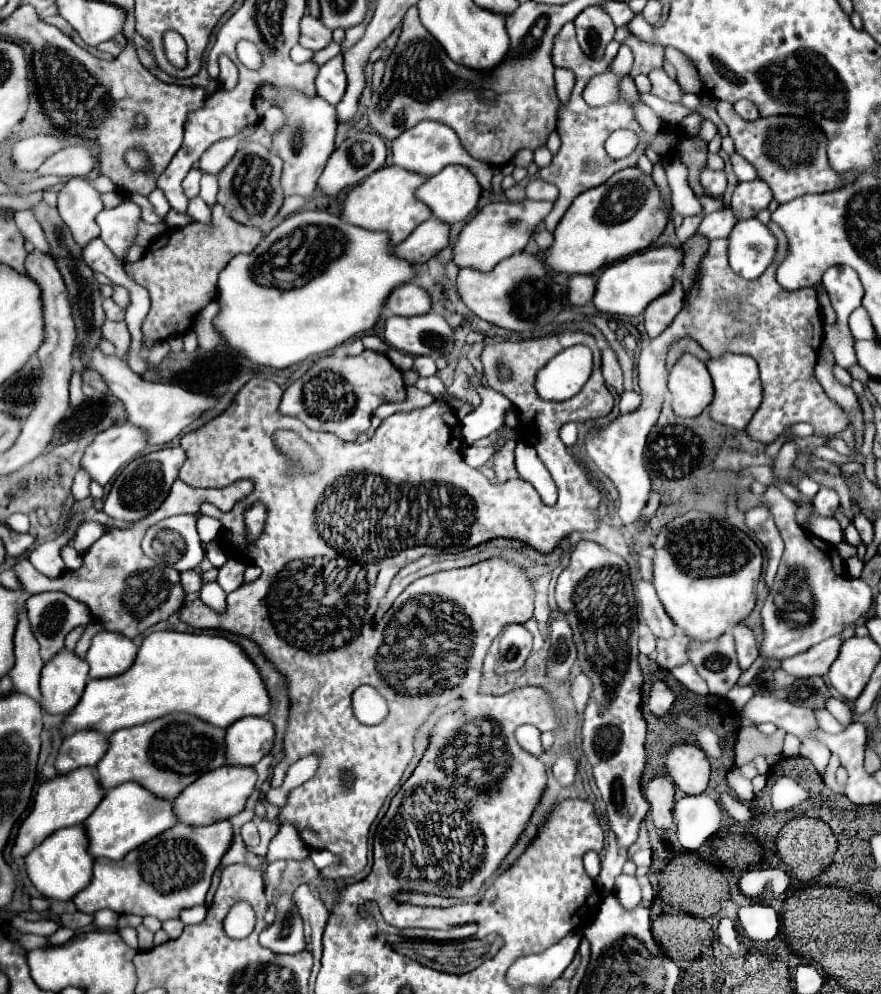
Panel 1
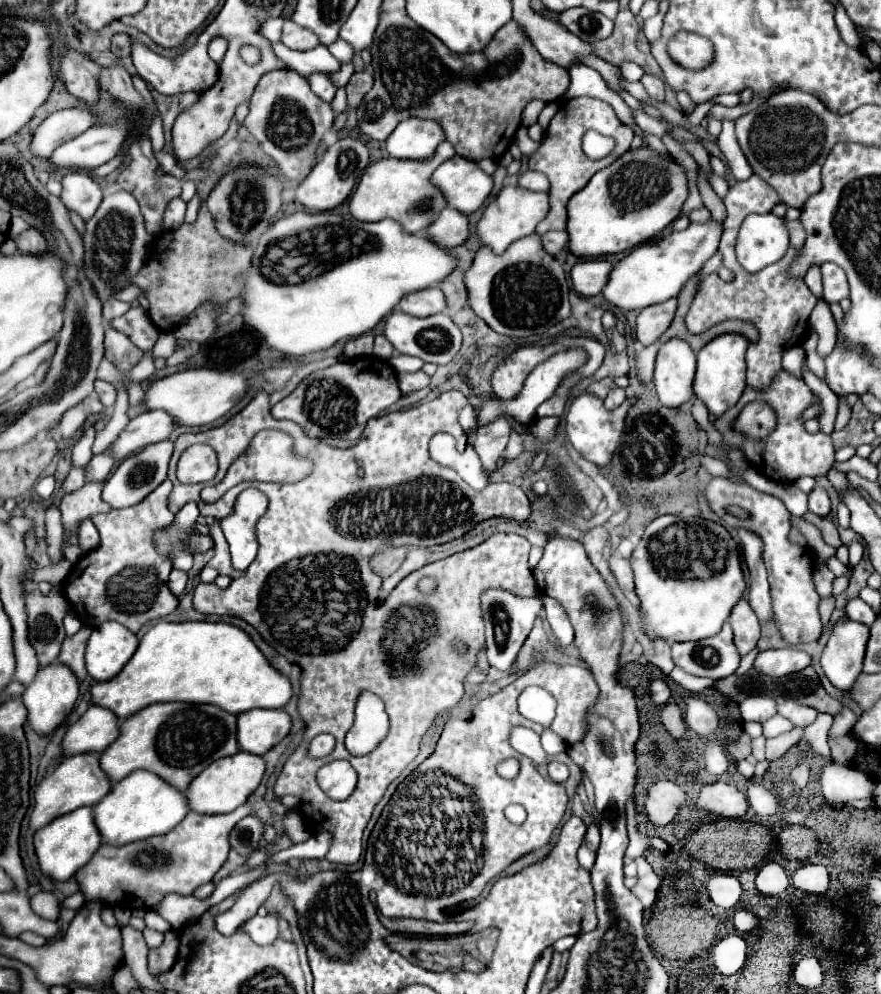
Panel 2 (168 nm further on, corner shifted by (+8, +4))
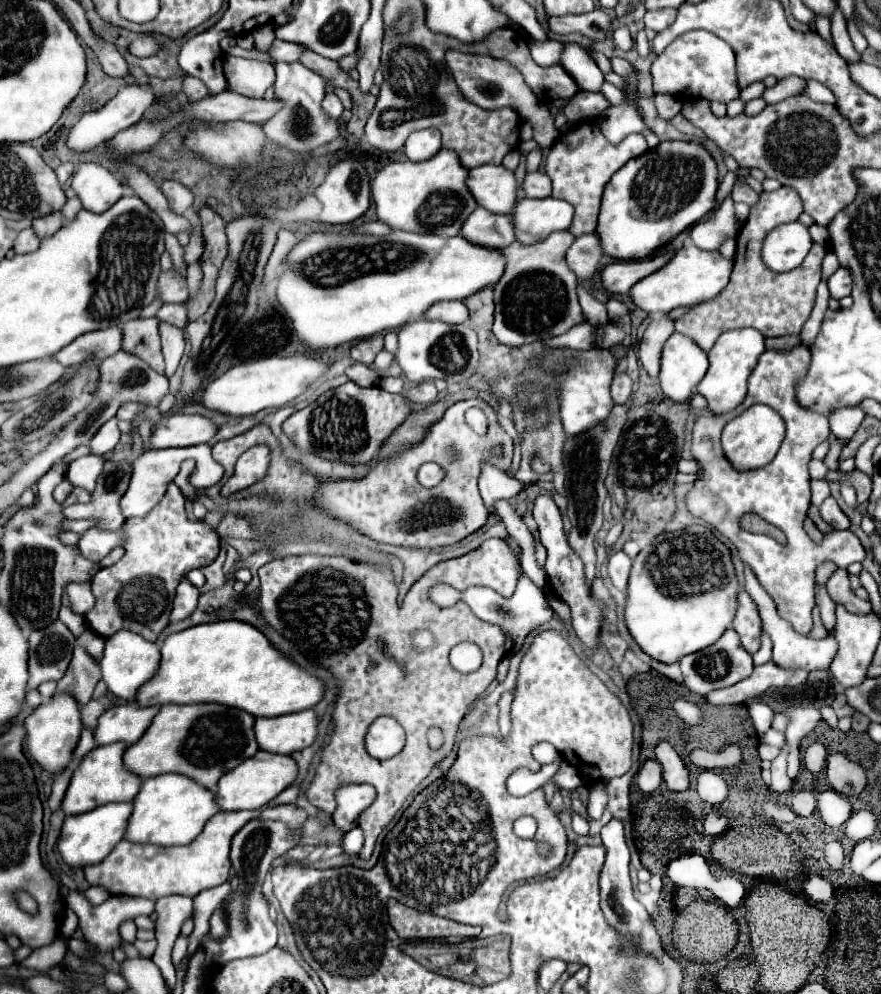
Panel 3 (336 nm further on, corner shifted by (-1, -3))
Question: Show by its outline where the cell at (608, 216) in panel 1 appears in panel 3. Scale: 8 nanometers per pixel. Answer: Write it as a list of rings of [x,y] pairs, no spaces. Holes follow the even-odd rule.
[[[660,142],[650,152],[628,160],[606,184],[596,236],[602,252],[618,260],[648,258],[682,230],[700,222],[714,206],[716,162],[692,142]]]

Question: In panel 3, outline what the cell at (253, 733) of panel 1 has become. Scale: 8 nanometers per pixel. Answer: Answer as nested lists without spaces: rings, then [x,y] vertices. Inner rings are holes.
[[[312,710],[284,714],[276,718],[256,718],[254,734],[260,750],[292,754],[308,748],[318,732],[318,718]]]

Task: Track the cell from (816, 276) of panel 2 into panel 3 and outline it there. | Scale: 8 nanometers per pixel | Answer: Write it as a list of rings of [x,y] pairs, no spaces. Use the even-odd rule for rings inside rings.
[[[830,250],[822,262],[822,280],[828,280],[836,270],[838,270],[838,260],[836,260],[836,254]]]

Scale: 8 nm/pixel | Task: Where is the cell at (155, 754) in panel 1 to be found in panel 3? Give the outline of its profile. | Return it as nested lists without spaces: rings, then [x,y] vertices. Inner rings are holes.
[[[164,704],[154,716],[144,736],[126,748],[124,766],[140,778],[160,774],[182,774],[196,784],[216,790],[220,776],[236,768],[242,760],[256,754],[256,738],[252,732],[254,716],[244,710],[226,708],[222,704]]]

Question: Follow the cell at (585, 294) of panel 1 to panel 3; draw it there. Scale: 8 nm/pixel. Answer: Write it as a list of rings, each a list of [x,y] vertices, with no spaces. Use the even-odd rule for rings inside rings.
[[[662,254],[662,256],[654,256],[654,258],[644,258],[644,260],[608,264],[600,272],[602,288],[610,294],[626,294],[632,288],[632,284],[636,284],[644,276],[652,274],[654,270],[658,270],[660,264],[668,262],[668,258],[670,258],[670,254]]]

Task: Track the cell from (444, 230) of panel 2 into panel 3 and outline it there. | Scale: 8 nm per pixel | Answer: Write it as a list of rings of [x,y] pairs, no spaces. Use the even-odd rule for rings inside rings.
[[[476,208],[460,228],[460,236],[472,240],[472,244],[482,244],[484,248],[504,248],[514,242],[512,216],[498,216],[484,208]]]

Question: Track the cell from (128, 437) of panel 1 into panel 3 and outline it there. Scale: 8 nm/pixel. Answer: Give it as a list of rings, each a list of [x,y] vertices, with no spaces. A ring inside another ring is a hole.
[[[170,414],[166,420],[158,422],[154,434],[150,436],[150,448],[184,448],[192,444],[206,444],[218,426],[198,414]]]

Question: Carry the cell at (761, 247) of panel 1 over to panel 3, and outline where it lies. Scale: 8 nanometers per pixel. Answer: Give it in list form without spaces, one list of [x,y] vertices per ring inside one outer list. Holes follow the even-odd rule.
[[[800,222],[780,224],[762,242],[762,262],[772,272],[788,272],[802,264],[812,246],[808,228]]]

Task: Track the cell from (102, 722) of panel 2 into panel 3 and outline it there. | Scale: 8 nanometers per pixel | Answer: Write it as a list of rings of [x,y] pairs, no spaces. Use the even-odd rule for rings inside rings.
[[[134,702],[112,706],[98,718],[98,726],[94,730],[96,746],[106,746],[114,742],[124,742],[128,746],[134,744],[146,732],[156,712],[158,708],[140,708]]]

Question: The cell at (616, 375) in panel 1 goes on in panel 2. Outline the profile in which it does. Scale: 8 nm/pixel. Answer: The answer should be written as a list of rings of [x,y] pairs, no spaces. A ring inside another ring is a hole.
[[[613,389],[613,391],[607,395],[605,405],[607,405],[607,409],[617,409],[623,401],[625,401],[625,391],[623,391],[623,389]]]

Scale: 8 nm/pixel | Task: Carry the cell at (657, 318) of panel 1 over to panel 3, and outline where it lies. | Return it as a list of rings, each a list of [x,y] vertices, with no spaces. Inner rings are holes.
[[[662,316],[658,322],[648,324],[638,348],[638,356],[650,376],[658,376],[662,348],[672,334],[674,334],[674,320],[670,316]]]

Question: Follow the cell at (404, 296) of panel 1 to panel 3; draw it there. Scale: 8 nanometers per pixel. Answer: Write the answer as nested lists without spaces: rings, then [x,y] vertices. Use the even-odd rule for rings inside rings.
[[[444,300],[444,302],[432,304],[426,310],[424,318],[448,322],[448,324],[462,324],[468,318],[468,308],[460,300]]]

